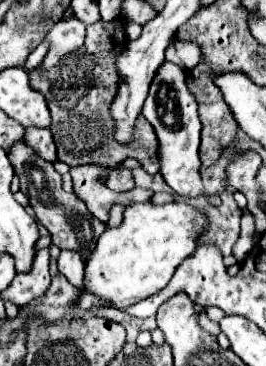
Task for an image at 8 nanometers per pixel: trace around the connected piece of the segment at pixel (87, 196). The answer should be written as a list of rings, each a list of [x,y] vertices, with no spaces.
[[[70,168],[70,176],[74,180],[74,192],[84,200],[90,214],[94,214],[100,222],[108,222],[110,208],[114,204],[130,206],[134,202],[148,202],[152,198],[152,190],[146,188],[134,188],[126,194],[116,194],[106,188],[104,182],[98,180],[100,172],[104,168]]]

